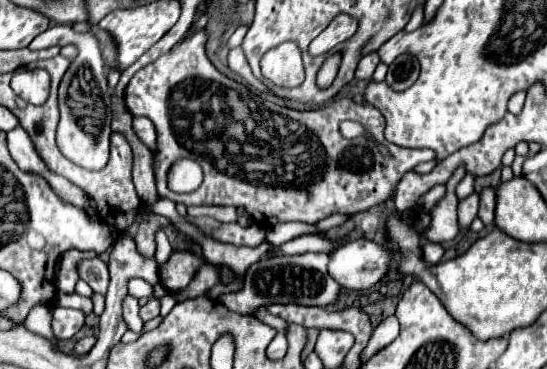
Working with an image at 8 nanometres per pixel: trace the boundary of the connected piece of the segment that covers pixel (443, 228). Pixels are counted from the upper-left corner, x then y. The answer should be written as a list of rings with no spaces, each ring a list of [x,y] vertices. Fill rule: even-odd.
[[[457,171],[453,175],[453,179],[449,181],[447,193],[445,197],[433,207],[431,211],[431,225],[427,227],[427,239],[433,243],[443,243],[443,241],[451,241],[457,233],[459,233],[459,225],[457,225],[457,195],[455,195],[455,187],[461,181],[461,177],[465,175],[465,171]]]

